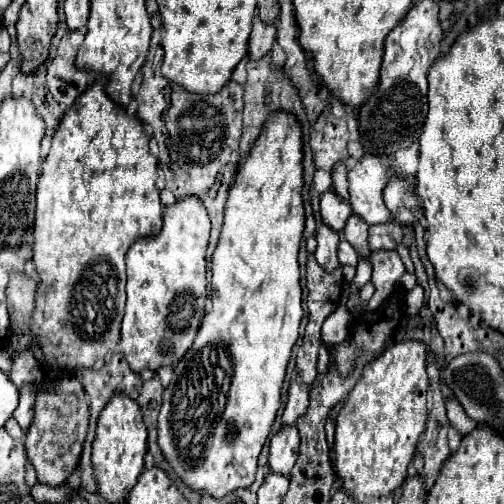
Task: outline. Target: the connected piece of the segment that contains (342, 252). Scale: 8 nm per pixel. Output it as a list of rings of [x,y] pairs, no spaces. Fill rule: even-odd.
[[[342,238],[340,244],[338,244],[338,260],[340,260],[340,264],[350,264],[350,266],[356,266],[356,264],[358,264],[358,254],[356,254],[356,250],[354,250],[352,244],[346,242],[344,238]]]

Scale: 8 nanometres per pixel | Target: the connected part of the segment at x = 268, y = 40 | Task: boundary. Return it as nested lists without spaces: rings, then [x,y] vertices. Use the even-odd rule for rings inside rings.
[[[254,20],[254,28],[250,34],[250,44],[248,44],[250,60],[260,60],[262,56],[266,56],[274,46],[274,38],[276,38],[274,26],[266,26],[260,20]]]

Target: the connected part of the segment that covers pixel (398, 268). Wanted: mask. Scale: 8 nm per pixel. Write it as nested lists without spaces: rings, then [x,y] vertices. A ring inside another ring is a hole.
[[[372,252],[372,284],[376,288],[374,296],[368,300],[366,308],[378,308],[384,304],[384,296],[394,290],[394,282],[404,274],[404,264],[400,256],[392,252]]]

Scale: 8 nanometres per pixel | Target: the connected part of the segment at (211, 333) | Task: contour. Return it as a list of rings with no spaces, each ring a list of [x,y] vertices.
[[[274,112],[262,130],[228,190],[224,226],[212,256],[210,302],[192,348],[174,368],[174,378],[164,390],[164,402],[158,414],[158,446],[166,462],[190,490],[212,494],[212,498],[224,498],[254,482],[258,456],[280,408],[286,366],[292,346],[298,340],[302,320],[298,268],[298,248],[304,230],[304,206],[300,196],[302,130],[300,124],[284,112]]]

